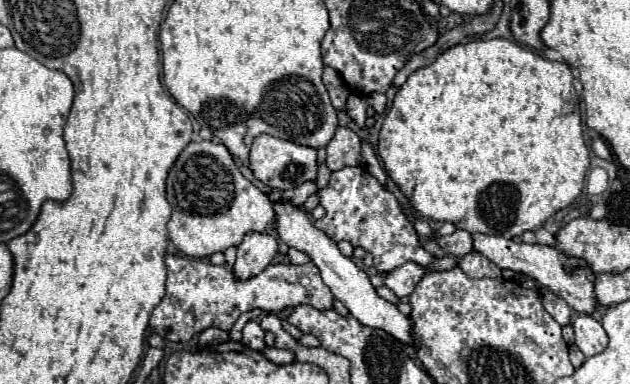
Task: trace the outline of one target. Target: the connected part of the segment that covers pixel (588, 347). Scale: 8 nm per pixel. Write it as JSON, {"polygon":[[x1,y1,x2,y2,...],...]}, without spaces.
{"polygon":[[577,315,573,327,575,327,575,345,587,357,593,357,607,347,607,333,603,325,591,315]]}

